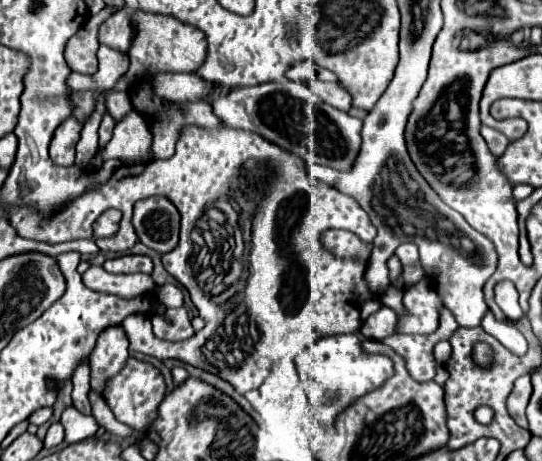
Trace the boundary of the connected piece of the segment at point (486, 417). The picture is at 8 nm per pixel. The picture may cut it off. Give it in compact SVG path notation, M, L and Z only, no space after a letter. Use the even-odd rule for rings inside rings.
M480 405L480 407L474 411L474 419L476 419L478 423L482 423L482 425L488 425L488 423L492 423L492 419L494 419L494 409L488 407L488 405Z

